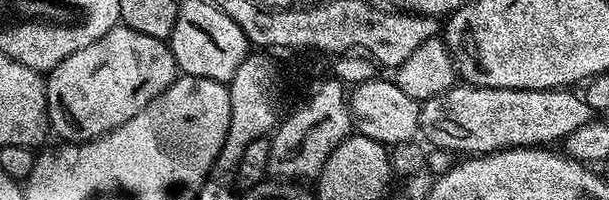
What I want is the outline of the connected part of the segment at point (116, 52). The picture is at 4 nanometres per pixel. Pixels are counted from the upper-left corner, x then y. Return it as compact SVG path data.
M124 27L107 31L103 39L75 51L75 55L67 55L63 63L49 70L45 94L52 132L69 143L101 137L139 115L178 76L173 52L166 42Z

